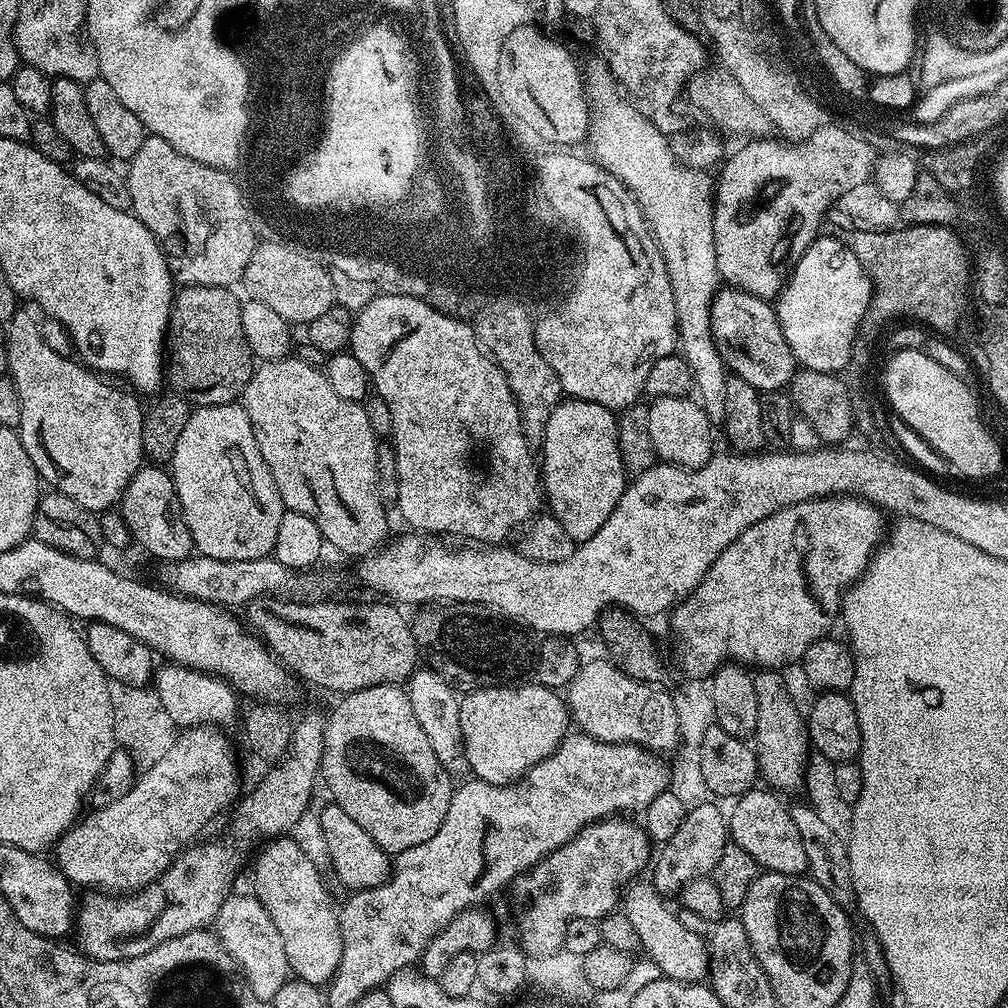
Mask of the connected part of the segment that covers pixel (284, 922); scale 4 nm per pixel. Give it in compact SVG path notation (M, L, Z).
M281 834L269 839L263 845L260 857L256 860L256 876L251 877L255 888L256 899L262 902L266 914L270 914L270 922L282 934L282 946L286 946L286 958L291 975L298 980L311 984L327 985L332 975L338 970L338 962L342 962L342 934L340 933L340 913L337 905L332 905L332 898L320 878L316 864L300 849L300 844L288 834Z

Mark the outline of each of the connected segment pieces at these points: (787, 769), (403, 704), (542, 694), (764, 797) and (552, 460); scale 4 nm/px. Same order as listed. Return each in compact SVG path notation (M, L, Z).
M759 669L753 675L754 690L758 697L758 722L754 733L754 751L761 779L771 789L801 789L805 779L806 763L810 757L811 740L807 721L789 698L784 675L777 669Z
M383 684L349 692L341 700L344 701L332 713L330 711L327 713L324 725L324 753L320 763L320 776L322 784L328 787L328 792L332 795L329 797L339 808L346 810L346 814L350 814L350 818L354 818L354 822L358 822L358 826L362 826L362 830L366 830L366 834L374 838L374 842L378 842L383 852L395 854L402 850L410 850L410 846L418 846L426 842L426 838L434 838L434 834L438 834L438 826L442 826L442 818L446 818L446 810L450 810L454 783L452 784L447 770L444 769L447 768L445 761L440 760L438 754L434 754L434 746L430 746L430 738L426 738L426 730L418 726L418 718L414 718L414 710L410 706L407 691L399 684Z
M520 682L502 688L478 688L461 699L460 717L464 735L464 760L472 767L471 775L491 784L511 784L520 779L529 768L542 762L570 732L570 713L565 697L559 691L540 683Z
M753 786L749 792L739 797L733 803L736 805L732 808L732 816L730 812L726 820L730 840L731 843L736 844L742 850L746 850L746 854L750 854L750 858L754 858L754 862L761 869L786 874L787 876L802 876L809 871L806 846L803 845L803 835L799 833L794 820L791 818L789 805L787 803L783 804L779 798L781 797L775 791L764 786Z
M555 407L548 415L542 437L543 495L547 507L552 507L550 515L575 542L598 534L624 493L626 473L620 457L616 421L610 408L596 412L584 408L560 412Z

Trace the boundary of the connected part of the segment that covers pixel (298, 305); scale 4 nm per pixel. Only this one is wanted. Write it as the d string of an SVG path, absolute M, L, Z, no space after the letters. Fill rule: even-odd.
M259 243L252 266L244 271L242 288L258 302L266 302L277 314L288 320L289 325L307 326L318 314L326 314L333 306L329 297L333 294L330 274L320 271L312 261L298 256L288 248L276 247L276 243Z

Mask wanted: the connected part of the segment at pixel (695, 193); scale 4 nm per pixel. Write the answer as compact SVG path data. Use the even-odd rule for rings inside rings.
M606 92L591 105L586 144L592 147L591 159L617 176L644 211L670 274L679 351L692 368L700 407L709 420L720 422L724 418L726 369L710 326L710 306L722 284L714 250L714 180L707 171L681 164L672 153L669 137L617 92Z

